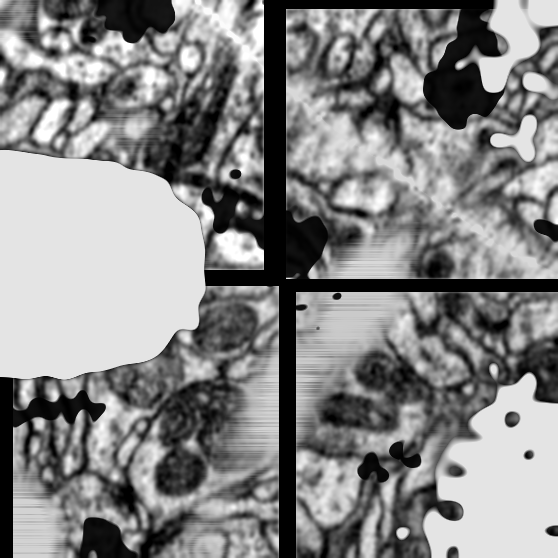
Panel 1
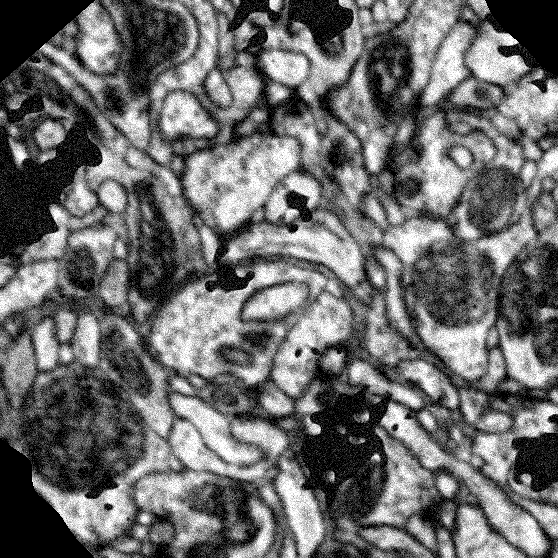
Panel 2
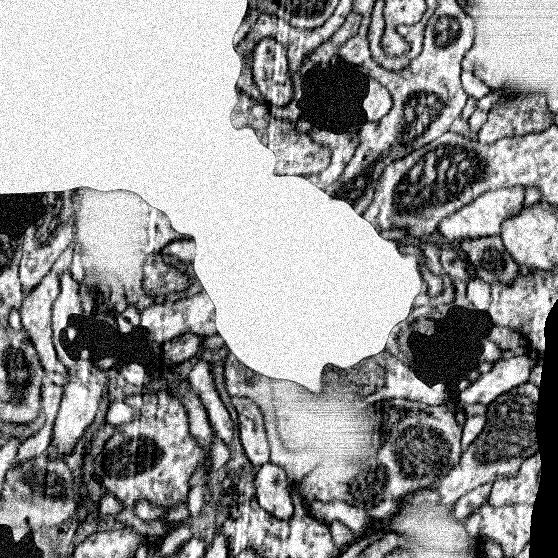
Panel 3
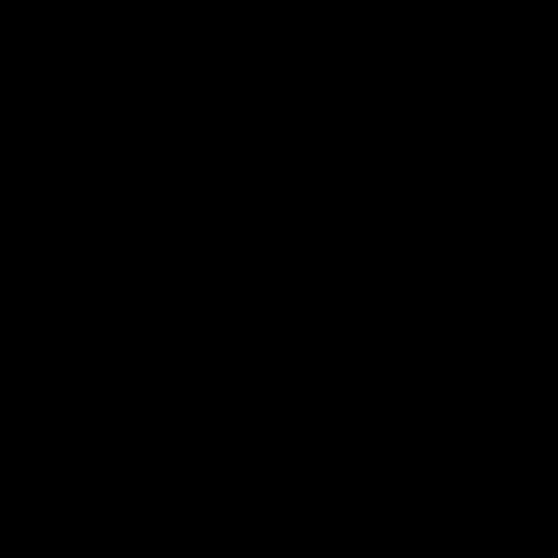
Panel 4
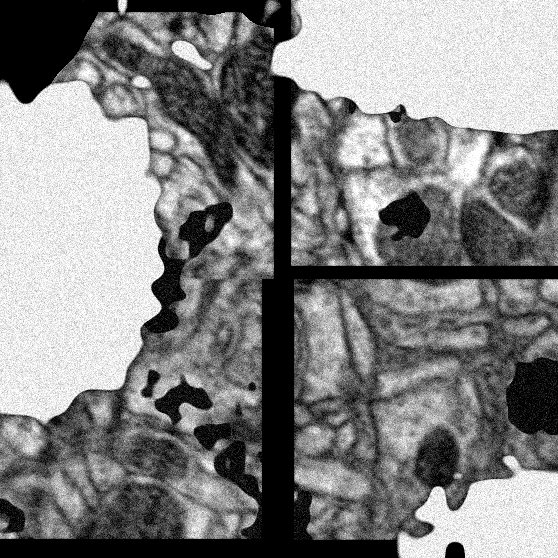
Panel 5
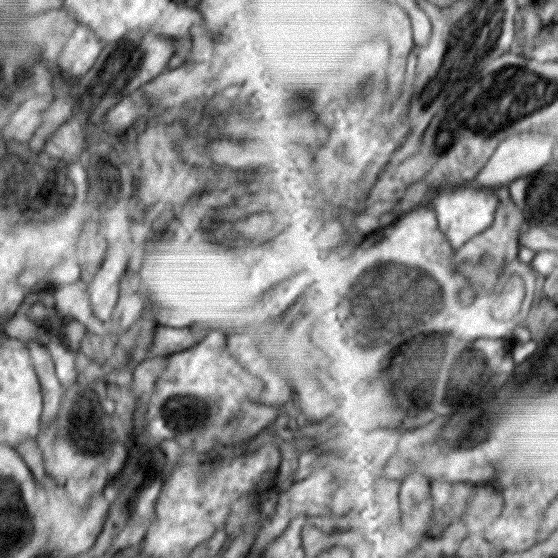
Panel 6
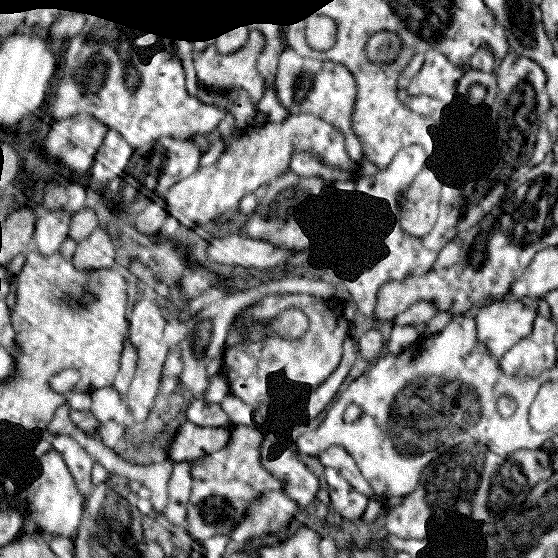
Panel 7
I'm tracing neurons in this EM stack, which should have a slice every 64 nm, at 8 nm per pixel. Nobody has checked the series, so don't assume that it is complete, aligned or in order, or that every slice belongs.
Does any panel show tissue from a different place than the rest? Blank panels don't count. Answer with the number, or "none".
none

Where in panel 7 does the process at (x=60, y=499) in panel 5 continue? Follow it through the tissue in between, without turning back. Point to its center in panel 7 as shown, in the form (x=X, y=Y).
(x=51, y=229)

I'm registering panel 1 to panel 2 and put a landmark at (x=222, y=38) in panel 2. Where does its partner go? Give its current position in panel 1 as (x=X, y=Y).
(x=382, y=16)

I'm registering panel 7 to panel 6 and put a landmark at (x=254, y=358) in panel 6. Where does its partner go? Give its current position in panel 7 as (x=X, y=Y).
(x=291, y=456)

